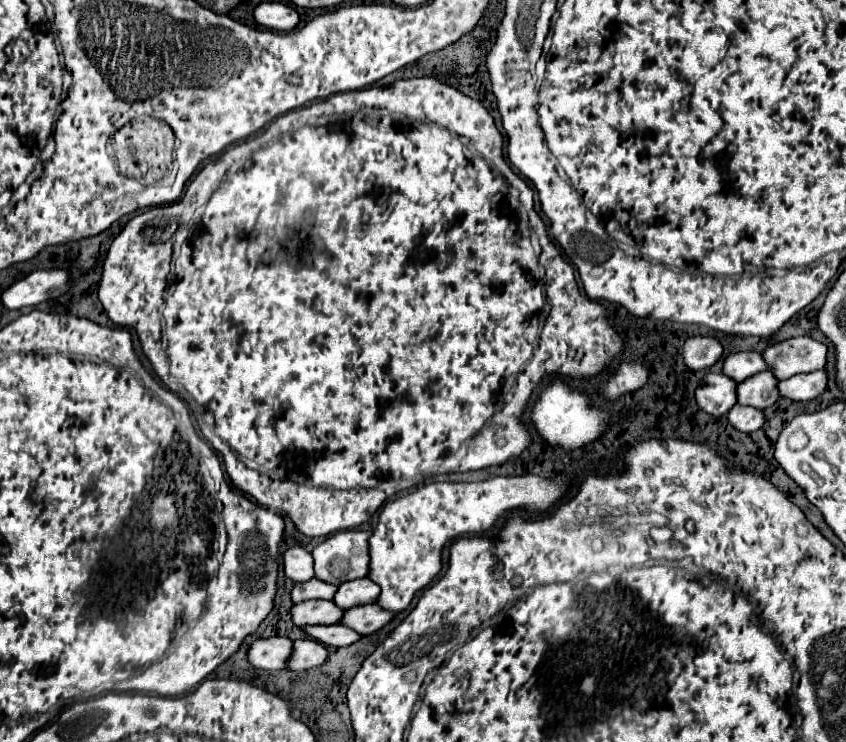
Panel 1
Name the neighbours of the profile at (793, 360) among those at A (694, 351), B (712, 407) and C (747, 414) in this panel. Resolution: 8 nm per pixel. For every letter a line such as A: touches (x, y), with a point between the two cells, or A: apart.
A: apart
B: apart
C: apart

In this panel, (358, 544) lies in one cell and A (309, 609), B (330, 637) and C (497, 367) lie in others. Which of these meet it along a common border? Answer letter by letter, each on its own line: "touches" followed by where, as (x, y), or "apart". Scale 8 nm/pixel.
A: apart
B: apart
C: touches (341, 530)

